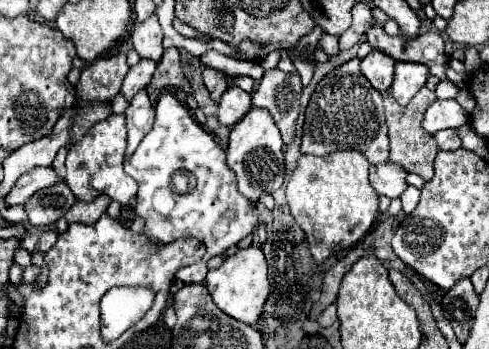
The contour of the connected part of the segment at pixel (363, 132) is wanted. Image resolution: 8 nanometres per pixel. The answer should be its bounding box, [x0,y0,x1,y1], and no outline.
[301,58,407,198]

